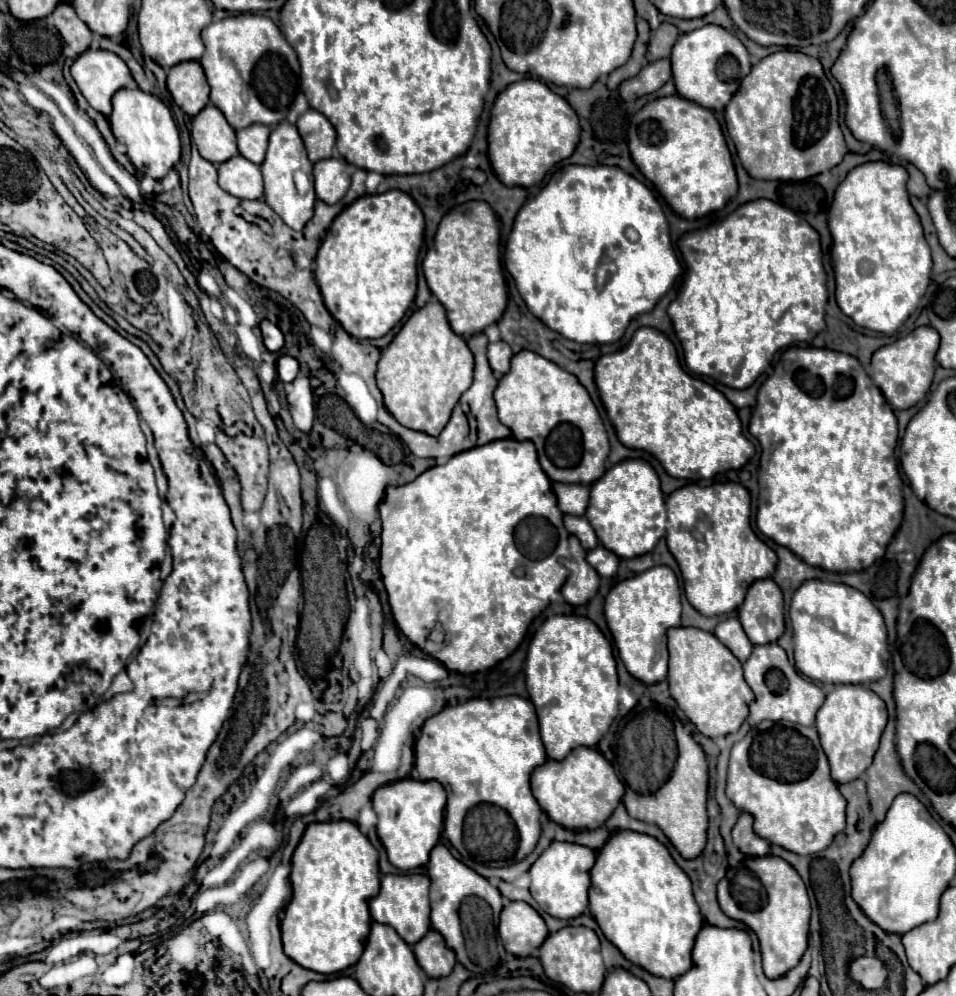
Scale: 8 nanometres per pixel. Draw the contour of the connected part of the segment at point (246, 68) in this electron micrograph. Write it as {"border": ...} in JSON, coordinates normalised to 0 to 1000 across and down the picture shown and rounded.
{"border":[[[270,14],[238,16],[211,32],[215,46],[209,64],[220,84],[220,102],[236,116],[245,131],[262,124],[289,127],[299,120],[301,108],[314,92],[314,64],[291,26]]]}

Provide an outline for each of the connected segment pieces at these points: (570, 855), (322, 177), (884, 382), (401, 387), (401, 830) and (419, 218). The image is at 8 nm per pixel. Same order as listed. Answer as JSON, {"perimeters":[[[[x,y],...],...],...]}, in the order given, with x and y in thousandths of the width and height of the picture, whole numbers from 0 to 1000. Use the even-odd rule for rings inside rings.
{"perimeters":[[[[577,845],[575,851],[554,871],[554,896],[565,912],[586,924],[605,922],[615,912],[615,892],[617,892],[617,873],[623,865],[623,855],[596,845]]],[[[354,159],[331,163],[328,187],[331,187],[333,201],[341,205],[351,205],[366,189],[366,175],[362,173],[362,163]]],[[[962,327],[948,339],[941,339],[935,345],[923,347],[921,351],[914,353],[910,380],[921,390],[929,406],[935,408],[935,412],[948,412],[969,398],[977,378],[977,357],[981,353],[981,347],[983,347],[981,333],[975,327]]],[[[450,301],[444,309],[435,311],[425,321],[421,331],[410,341],[410,345],[400,351],[393,382],[395,382],[395,390],[402,398],[402,408],[418,426],[423,426],[429,432],[444,434],[448,438],[458,438],[462,434],[462,430],[469,426],[477,404],[492,390],[494,369],[496,369],[496,357],[494,357],[490,345],[485,343],[485,339],[477,337],[473,333],[473,329],[469,327],[464,307],[458,301]]],[[[431,781],[416,783],[412,787],[400,789],[393,793],[389,801],[391,815],[395,819],[395,839],[406,855],[406,863],[416,873],[431,873],[444,869],[448,865],[450,853],[458,847],[464,823],[464,809],[467,809],[467,795],[464,791],[454,785],[437,785]]],[[[421,191],[379,197],[351,217],[333,251],[328,275],[343,313],[366,337],[374,341],[400,339],[423,319],[435,297],[435,265],[441,241],[444,217],[435,203]]]]}

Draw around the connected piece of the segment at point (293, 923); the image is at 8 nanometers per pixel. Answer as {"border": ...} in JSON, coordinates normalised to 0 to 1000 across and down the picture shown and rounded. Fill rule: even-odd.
{"border":[[[364,823],[324,827],[305,859],[305,906],[295,932],[297,956],[316,972],[351,978],[370,970],[387,936],[385,906],[397,894],[395,855]]]}

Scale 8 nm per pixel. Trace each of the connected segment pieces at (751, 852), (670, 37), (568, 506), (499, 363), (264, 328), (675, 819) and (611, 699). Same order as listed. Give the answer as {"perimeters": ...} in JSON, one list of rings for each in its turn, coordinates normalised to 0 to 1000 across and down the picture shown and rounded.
{"perimeters":[[[[780,815],[774,817],[770,829],[766,831],[766,841],[768,841],[768,849],[782,859],[803,859],[803,845],[793,841],[787,833],[789,821]]],[[[695,22],[690,24],[688,30],[682,32],[682,38],[680,38],[680,44],[678,44],[678,62],[684,62],[684,60],[690,60],[690,58],[699,58],[701,56],[701,50],[709,38],[709,28]]],[[[577,486],[586,512],[590,516],[598,516],[598,518],[609,518],[615,510],[615,494],[617,490],[611,486]]],[[[529,343],[510,345],[510,363],[513,363],[513,367],[521,380],[531,373],[533,361],[536,361],[536,351]]],[[[274,321],[274,323],[272,323],[272,333],[274,333],[274,339],[276,339],[276,347],[278,347],[282,353],[291,353],[291,351],[297,347],[297,337],[295,337],[295,333],[291,331],[291,327],[287,327],[285,323]]],[[[707,727],[707,743],[709,743],[709,763],[701,783],[686,797],[680,797],[680,799],[665,797],[663,793],[657,791],[653,799],[653,809],[661,821],[678,825],[678,827],[686,827],[703,845],[703,849],[711,855],[711,859],[715,859],[718,863],[724,863],[732,859],[738,849],[741,767],[738,767],[736,753],[732,751],[732,747],[726,745],[726,741],[715,733],[713,727]]],[[[577,618],[559,637],[550,659],[550,691],[563,717],[564,735],[575,763],[590,763],[607,747],[623,751],[646,717],[646,677],[640,649],[628,631],[611,618]]]]}

